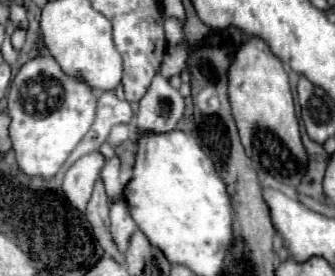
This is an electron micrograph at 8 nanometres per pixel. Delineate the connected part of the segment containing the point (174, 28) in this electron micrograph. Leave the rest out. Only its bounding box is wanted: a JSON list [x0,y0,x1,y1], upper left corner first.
[165,17,183,45]

